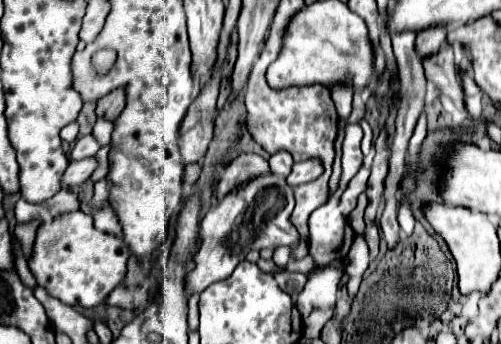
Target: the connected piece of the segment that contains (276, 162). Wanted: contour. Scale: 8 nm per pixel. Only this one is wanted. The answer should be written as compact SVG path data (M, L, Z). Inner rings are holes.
M276 152L274 156L270 156L270 166L276 174L282 174L282 176L288 176L290 170L292 170L292 156L288 156L288 152Z

